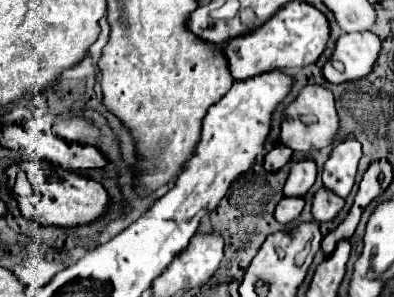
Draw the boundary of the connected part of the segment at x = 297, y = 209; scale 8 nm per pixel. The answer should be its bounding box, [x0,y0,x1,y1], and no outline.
[275,198,303,224]

